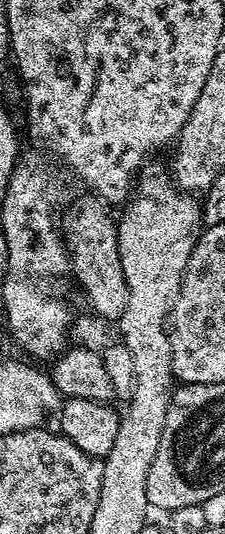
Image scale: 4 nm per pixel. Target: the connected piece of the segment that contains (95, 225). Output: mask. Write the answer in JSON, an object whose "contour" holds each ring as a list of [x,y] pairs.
{"contour":[[[94,195],[85,196],[60,217],[60,232],[69,253],[72,277],[86,292],[93,309],[100,311],[96,313],[119,317],[128,303],[128,279],[124,279],[124,267],[120,263],[118,226],[115,218],[110,218],[107,202]]]}

